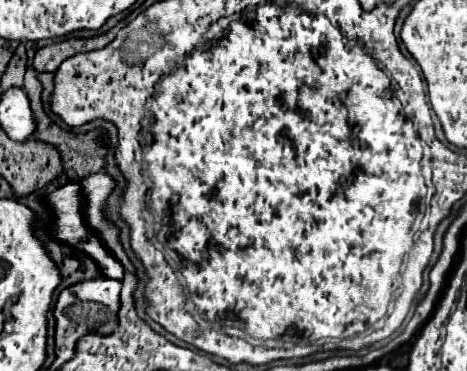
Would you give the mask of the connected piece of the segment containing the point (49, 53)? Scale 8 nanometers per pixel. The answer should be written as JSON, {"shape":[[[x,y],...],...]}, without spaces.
{"shape":[[[102,35],[88,37],[88,39],[66,39],[54,45],[46,45],[38,49],[38,53],[34,55],[34,69],[36,71],[56,71],[64,59],[76,53],[94,51],[100,47],[102,47]]]}

